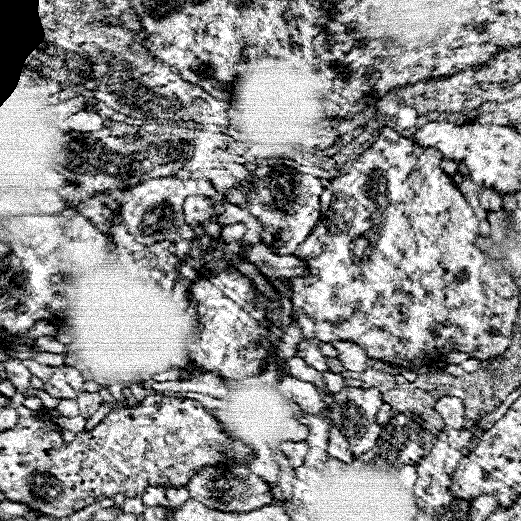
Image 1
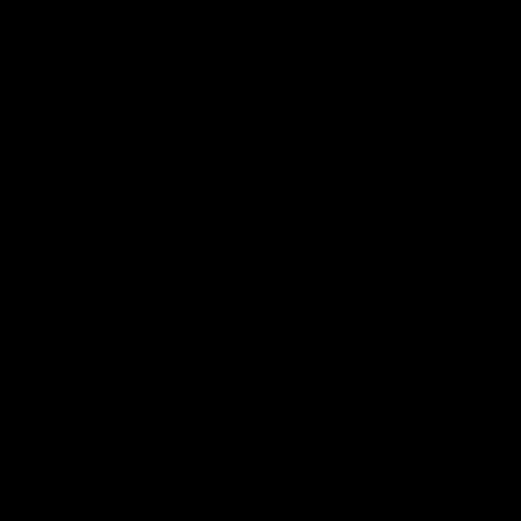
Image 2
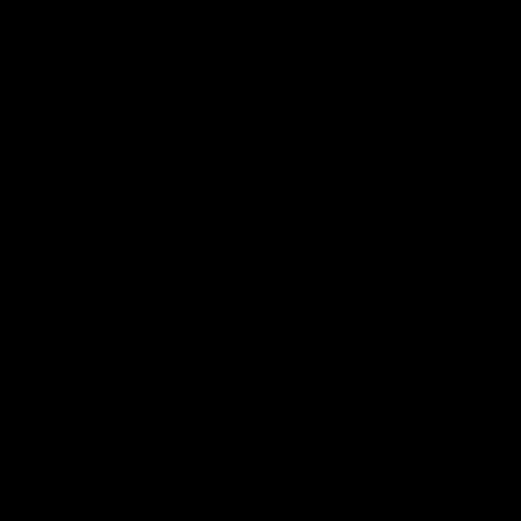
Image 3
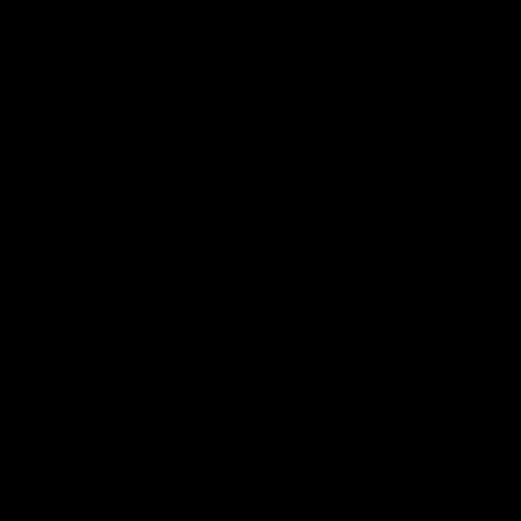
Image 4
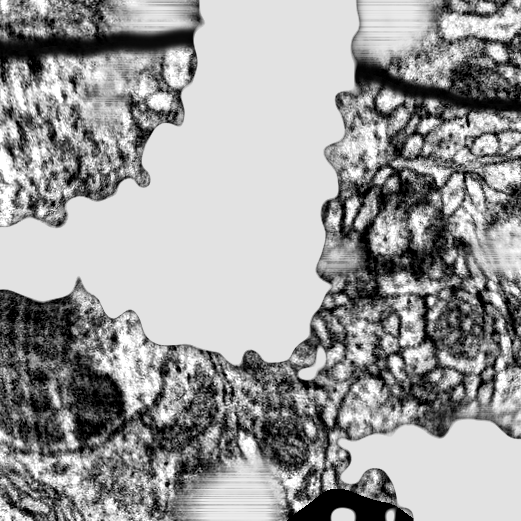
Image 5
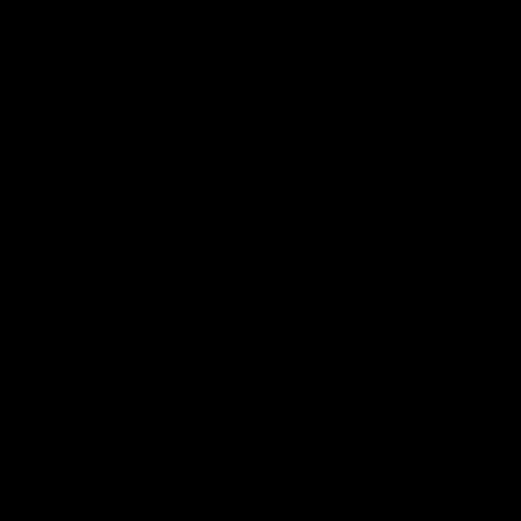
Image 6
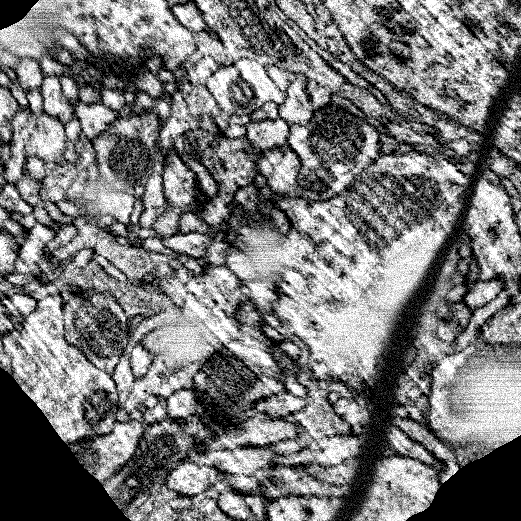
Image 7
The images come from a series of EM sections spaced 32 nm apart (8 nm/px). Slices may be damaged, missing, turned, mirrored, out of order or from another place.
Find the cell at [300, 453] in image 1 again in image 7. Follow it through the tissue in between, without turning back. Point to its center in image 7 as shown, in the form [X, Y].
[138, 358]

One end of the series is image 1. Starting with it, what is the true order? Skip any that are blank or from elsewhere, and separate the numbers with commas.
1, 5, 7

